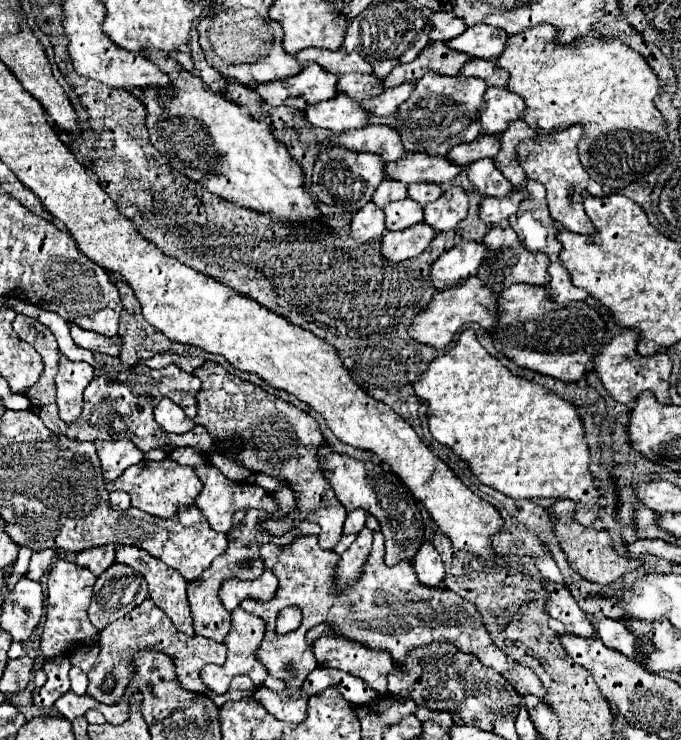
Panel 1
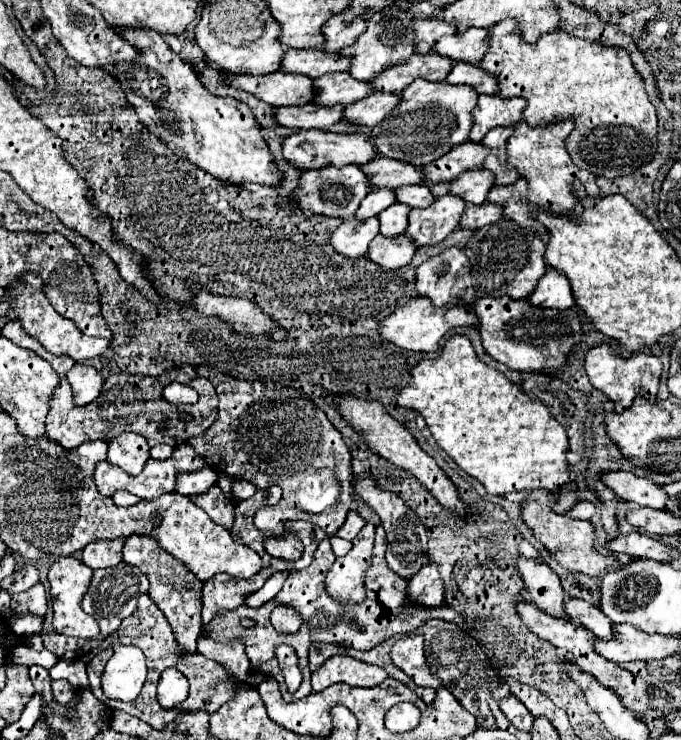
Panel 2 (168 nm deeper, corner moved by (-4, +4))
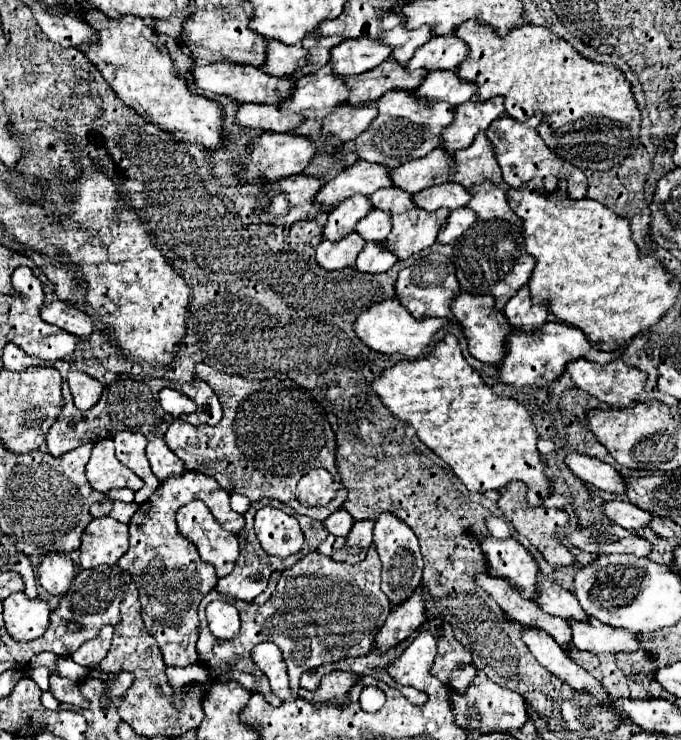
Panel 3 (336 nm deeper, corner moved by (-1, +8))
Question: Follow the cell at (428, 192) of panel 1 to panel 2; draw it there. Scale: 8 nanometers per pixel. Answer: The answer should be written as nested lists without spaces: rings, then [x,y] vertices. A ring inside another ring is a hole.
[[[416,184],[416,186],[402,186],[402,188],[396,188],[396,200],[398,202],[404,202],[412,208],[426,208],[434,202],[434,196],[430,192],[428,186],[424,184]]]

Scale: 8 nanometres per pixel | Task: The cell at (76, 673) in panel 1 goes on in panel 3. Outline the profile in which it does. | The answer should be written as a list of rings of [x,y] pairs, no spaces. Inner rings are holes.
[[[31,668],[31,672],[29,672],[29,678],[31,678],[43,692],[47,690],[47,678],[49,678],[47,672],[49,672],[47,668]]]

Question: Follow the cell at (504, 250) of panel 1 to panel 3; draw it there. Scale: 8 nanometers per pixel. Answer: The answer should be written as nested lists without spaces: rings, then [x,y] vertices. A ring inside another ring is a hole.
[[[477,220],[459,240],[455,240],[453,264],[461,290],[493,296],[497,310],[503,310],[507,300],[527,284],[533,268],[533,260],[523,252],[521,226],[503,220]]]

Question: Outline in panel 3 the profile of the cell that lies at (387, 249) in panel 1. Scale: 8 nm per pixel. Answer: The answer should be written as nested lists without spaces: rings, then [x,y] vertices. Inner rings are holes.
[[[365,244],[365,248],[357,256],[355,268],[359,272],[379,274],[379,272],[387,272],[395,262],[397,262],[395,256],[391,256],[391,252],[383,248],[383,244]]]

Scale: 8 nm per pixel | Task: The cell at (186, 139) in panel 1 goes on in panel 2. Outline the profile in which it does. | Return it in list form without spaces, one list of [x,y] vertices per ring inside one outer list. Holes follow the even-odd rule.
[[[136,28],[134,32],[122,32],[122,38],[136,46],[142,58],[130,64],[116,64],[116,78],[128,102],[136,108],[140,122],[160,142],[180,158],[188,158],[196,168],[212,174],[216,180],[232,184],[254,182],[272,188],[282,184],[282,172],[262,138],[262,128],[244,102],[210,94],[194,68],[172,52],[158,32]]]

